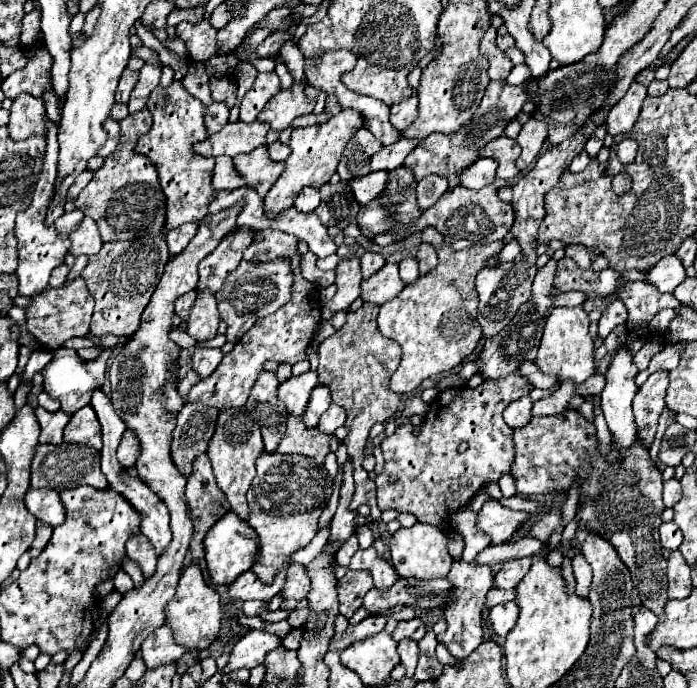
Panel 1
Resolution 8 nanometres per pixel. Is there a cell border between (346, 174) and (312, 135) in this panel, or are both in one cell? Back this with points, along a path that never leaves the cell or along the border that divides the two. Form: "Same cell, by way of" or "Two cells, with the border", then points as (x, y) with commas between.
Two cells, with the border (337, 171), (345, 144), (347, 144), (347, 142), (351, 139), (351, 136), (354, 134), (354, 131), (357, 128), (364, 127)

